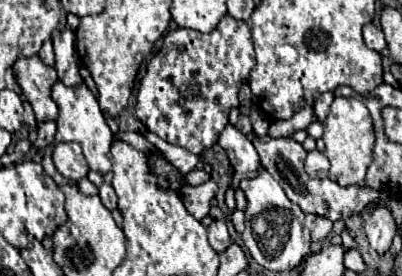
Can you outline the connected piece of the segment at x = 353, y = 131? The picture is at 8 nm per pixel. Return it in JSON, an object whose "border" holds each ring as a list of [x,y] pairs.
{"border":[[[336,97],[328,117],[324,119],[324,155],[330,159],[330,179],[338,181],[340,185],[364,185],[364,175],[368,165],[372,163],[372,149],[374,149],[374,131],[372,131],[372,117],[362,101],[350,97]]]}

